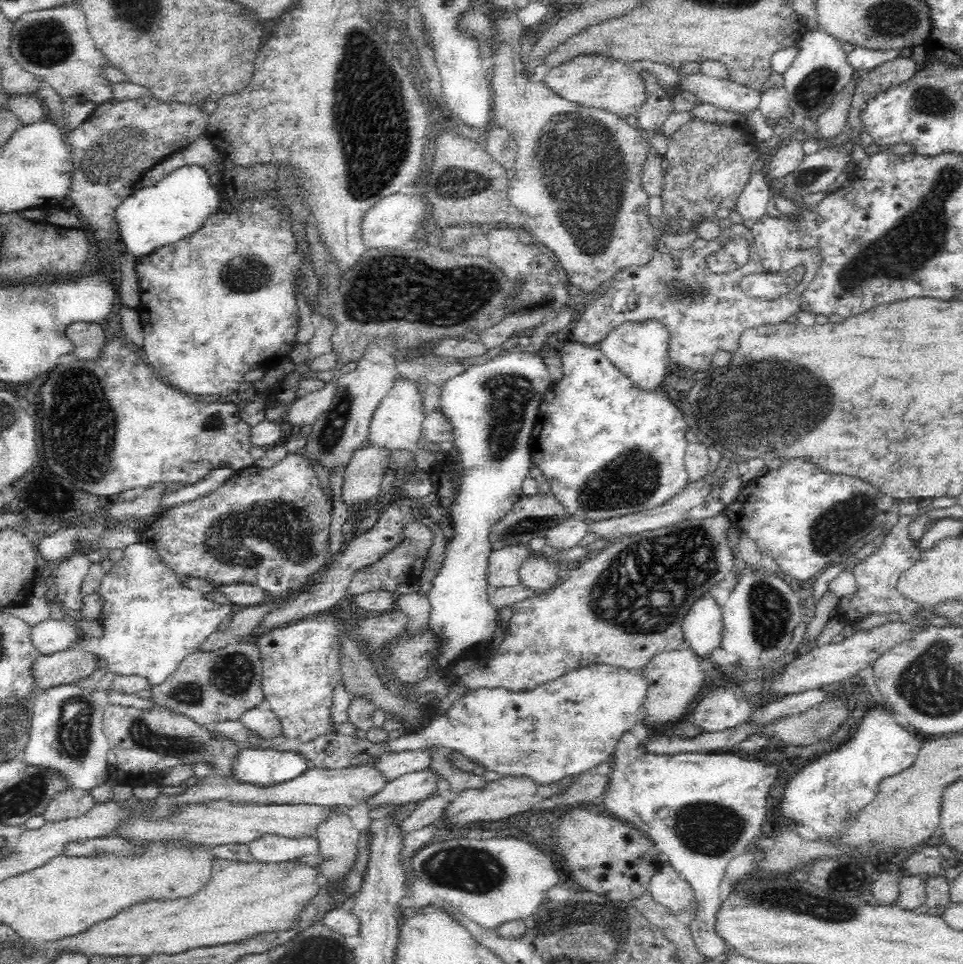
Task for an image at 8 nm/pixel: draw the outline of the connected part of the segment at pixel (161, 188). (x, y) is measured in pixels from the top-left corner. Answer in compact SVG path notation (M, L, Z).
M185 165L172 170L154 186L134 192L117 208L115 220L119 230L118 242L122 242L122 248L130 254L140 258L198 232L204 226L202 222L222 208L222 196L216 187L200 165Z

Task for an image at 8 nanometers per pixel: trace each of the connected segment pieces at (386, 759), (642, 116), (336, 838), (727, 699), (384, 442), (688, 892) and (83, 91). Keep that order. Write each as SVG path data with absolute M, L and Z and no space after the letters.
M417 749L383 756L374 765L382 770L388 781L391 781L402 774L431 769L434 760L431 750Z
M649 72L639 74L644 80L648 93L648 100L637 110L636 117L638 127L646 135L650 136L658 133L672 112L672 102L668 100L668 95L654 86L654 77L649 76Z
M337 805L328 809L328 814L324 820L320 820L320 824L315 827L315 833L319 840L319 851L331 858L331 861L321 866L323 881L336 880L338 876L346 874L350 864L356 858L356 844L358 842L359 831L352 826L352 821L348 814L344 812L346 806Z
M717 688L694 708L690 719L708 732L734 728L752 716L745 695L734 688Z
M398 380L390 389L390 392L380 400L376 406L368 428L366 444L386 447L390 450L409 450L413 453L416 468L427 474L438 464L433 453L424 450L418 444L422 439L420 430L425 420L426 414L423 414L423 404L421 395L417 392L416 384L410 380Z
M669 863L661 864L651 878L649 892L657 904L670 913L674 922L684 918L695 921L698 916L692 887L681 878Z
M78 4L26 12L12 20L8 55L14 65L30 74L32 79L45 80L60 98L82 98L81 102L98 106L113 97L112 82L104 78L104 68L109 66L108 59L96 48L87 28L85 14Z

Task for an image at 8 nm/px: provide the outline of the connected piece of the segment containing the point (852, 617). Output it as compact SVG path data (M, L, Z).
M902 515L888 532L884 541L872 554L864 556L858 564L852 568L851 572L856 580L856 592L839 598L835 606L834 618L838 622L843 622L845 626L855 625L861 620L866 620L870 616L886 616L886 614L900 614L899 623L906 625L916 621L918 612L926 610L927 607L919 602L914 602L910 597L902 596L896 588L898 576L912 567L920 560L922 550L919 543L914 541L910 532L906 532L908 522L915 518Z

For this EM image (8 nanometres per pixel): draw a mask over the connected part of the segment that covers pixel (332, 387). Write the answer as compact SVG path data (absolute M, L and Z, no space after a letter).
M335 381L324 382L320 390L306 393L302 398L297 398L286 409L285 417L288 425L304 426L313 425L322 416L323 412L331 407L334 395L337 393Z

